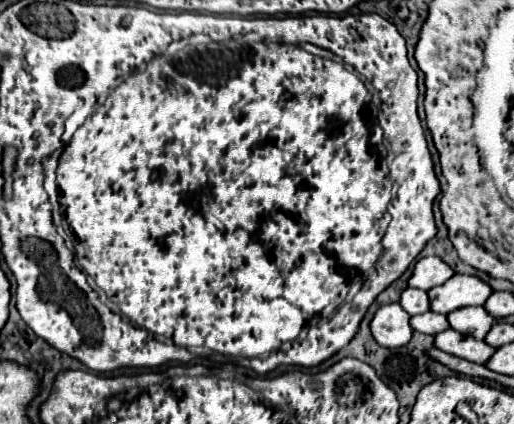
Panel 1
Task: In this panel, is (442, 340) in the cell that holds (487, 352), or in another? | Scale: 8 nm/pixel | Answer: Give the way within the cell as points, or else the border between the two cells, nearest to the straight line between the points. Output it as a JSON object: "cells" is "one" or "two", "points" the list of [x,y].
{"cells":"one","points":[[444,342]]}

